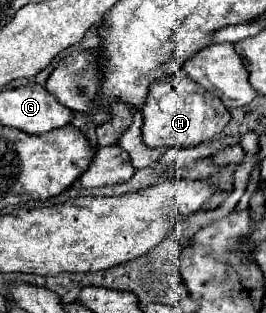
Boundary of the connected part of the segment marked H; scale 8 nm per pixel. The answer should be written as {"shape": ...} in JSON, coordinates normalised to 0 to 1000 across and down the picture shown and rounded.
{"shape":[[[692,233],[677,240],[617,240],[586,252],[534,342],[541,399],[534,399],[534,450],[549,470],[639,476],[639,470],[737,470],[767,450],[805,444],[835,412],[865,393],[865,361],[820,323],[820,310],[774,297],[752,272],[729,272]]]}

